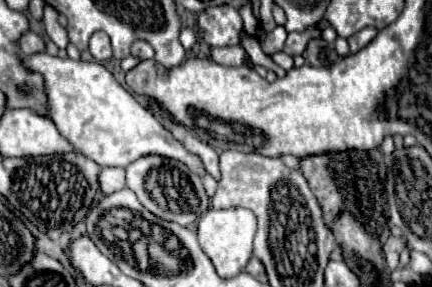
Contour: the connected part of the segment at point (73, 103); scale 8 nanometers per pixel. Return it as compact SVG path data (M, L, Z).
M45 51L21 55L21 61L29 71L43 75L47 111L59 133L75 145L77 151L97 161L101 167L127 167L141 155L155 153L183 161L197 175L205 173L201 159L175 141L171 133L163 129L163 125L141 103L137 103L103 65L73 61L69 57L61 59Z

